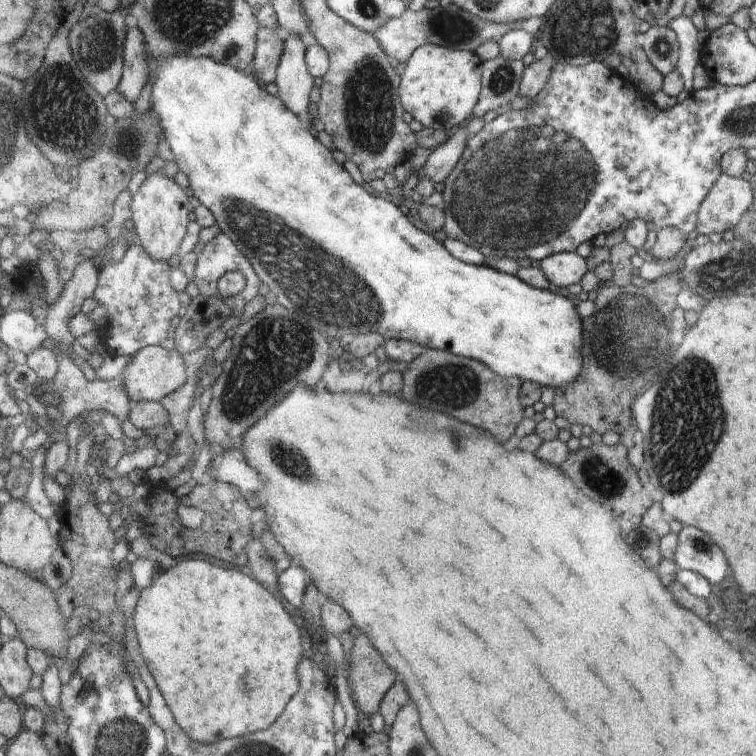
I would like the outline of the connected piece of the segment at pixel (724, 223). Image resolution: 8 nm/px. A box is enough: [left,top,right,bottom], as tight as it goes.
[696,173,753,234]

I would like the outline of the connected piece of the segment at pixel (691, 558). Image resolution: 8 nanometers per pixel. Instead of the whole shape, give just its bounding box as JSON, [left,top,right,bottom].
[674,525,728,590]

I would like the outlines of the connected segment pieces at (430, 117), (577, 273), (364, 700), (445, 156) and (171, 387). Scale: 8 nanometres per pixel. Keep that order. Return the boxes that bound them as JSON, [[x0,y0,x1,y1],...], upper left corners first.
[[400,44,482,132],[540,252,590,289],[346,634,396,717],[421,127,469,183],[126,345,187,405]]

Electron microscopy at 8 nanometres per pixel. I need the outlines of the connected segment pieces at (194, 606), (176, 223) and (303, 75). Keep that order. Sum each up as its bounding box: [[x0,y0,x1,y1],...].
[[132,558,304,744],[132,172,190,263],[278,34,314,114]]

